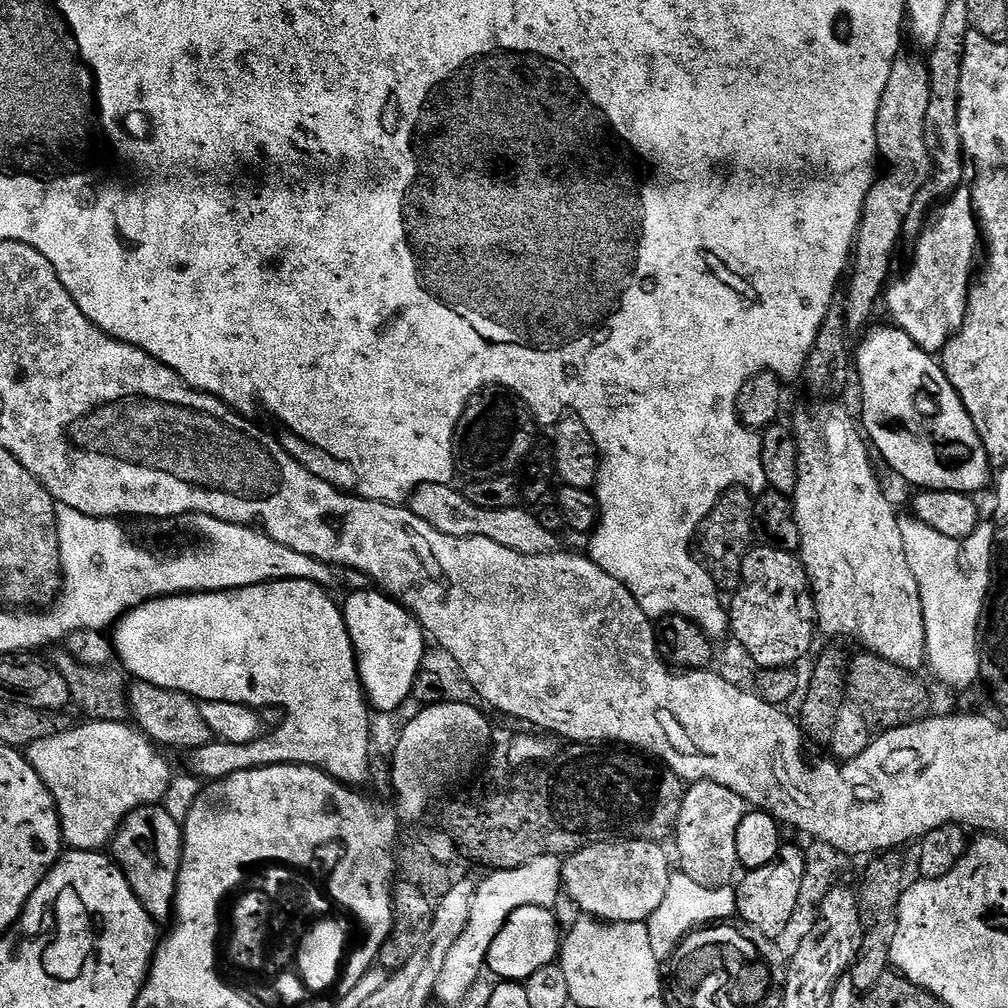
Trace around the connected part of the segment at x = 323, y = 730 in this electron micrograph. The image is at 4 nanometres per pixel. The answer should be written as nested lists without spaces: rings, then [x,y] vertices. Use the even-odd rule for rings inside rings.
[[[270,580],[267,584],[255,584],[249,588],[232,588],[229,592],[193,592],[191,594],[181,594],[179,596],[163,596],[160,600],[151,600],[146,602],[142,606],[138,606],[132,612],[128,612],[124,616],[120,617],[118,623],[114,628],[114,652],[118,657],[119,663],[122,665],[123,671],[127,673],[129,677],[135,678],[137,681],[153,684],[154,686],[162,686],[166,690],[174,690],[175,692],[184,692],[187,696],[195,698],[197,701],[203,702],[209,700],[210,702],[234,702],[235,704],[247,704],[248,707],[254,708],[257,710],[264,709],[266,707],[281,707],[285,711],[285,722],[283,726],[276,727],[263,733],[258,739],[255,739],[254,742],[248,743],[226,743],[224,741],[212,740],[209,741],[204,747],[196,748],[191,751],[190,756],[192,756],[192,768],[191,771],[199,776],[201,779],[209,780],[212,782],[218,780],[224,780],[228,776],[232,776],[234,773],[245,772],[248,769],[258,769],[258,768],[268,768],[270,765],[282,765],[286,762],[284,756],[268,756],[268,748],[280,748],[284,744],[284,733],[289,732],[290,735],[296,736],[296,740],[300,743],[300,756],[298,756],[299,763],[308,764],[312,768],[320,768],[326,774],[330,774],[336,780],[340,780],[346,785],[349,786],[364,786],[368,780],[368,775],[372,772],[372,720],[368,717],[368,712],[370,713],[370,705],[366,699],[366,693],[364,691],[364,685],[360,682],[360,667],[356,664],[356,651],[352,645],[352,639],[348,633],[348,627],[344,621],[344,613],[342,611],[341,605],[339,603],[335,604],[330,597],[327,596],[325,589],[321,585],[315,584],[313,580]]]

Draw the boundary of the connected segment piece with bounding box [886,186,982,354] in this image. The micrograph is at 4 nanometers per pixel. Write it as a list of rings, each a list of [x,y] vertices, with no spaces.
[[[961,186],[935,209],[936,217],[928,224],[928,229],[920,236],[916,249],[912,252],[912,265],[904,272],[901,280],[893,279],[886,289],[886,304],[892,315],[891,323],[901,328],[922,350],[933,354],[943,353],[949,340],[960,331],[968,309],[968,290],[974,283],[972,271],[976,268],[976,255],[982,252],[980,222],[972,205],[972,189]]]

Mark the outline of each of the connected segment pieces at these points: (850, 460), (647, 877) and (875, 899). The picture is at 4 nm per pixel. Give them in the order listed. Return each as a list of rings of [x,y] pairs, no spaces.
[[[812,402],[805,412],[796,416],[794,431],[796,433],[796,449],[798,450],[798,486],[794,493],[794,507],[798,534],[800,535],[800,551],[798,559],[808,573],[808,582],[812,586],[812,594],[816,598],[816,619],[821,633],[828,636],[841,636],[844,640],[853,640],[861,644],[864,652],[873,652],[875,656],[886,658],[906,669],[907,672],[919,673],[926,664],[926,622],[922,614],[922,598],[918,578],[914,578],[914,570],[910,570],[910,562],[906,562],[906,546],[902,546],[902,530],[900,529],[901,517],[896,516],[892,504],[888,501],[886,493],[880,489],[880,480],[872,469],[872,456],[869,441],[858,423],[857,417],[852,416],[843,408],[840,402]]]
[[[613,840],[606,844],[591,844],[589,848],[583,848],[577,852],[573,852],[571,856],[563,861],[563,891],[568,894],[569,898],[581,908],[580,912],[585,917],[596,917],[598,920],[608,921],[610,923],[642,923],[649,920],[654,914],[654,910],[658,910],[658,906],[662,906],[662,898],[666,898],[666,886],[670,882],[673,869],[668,868],[668,856],[663,852],[661,845],[654,840]]]
[[[896,852],[881,853],[873,857],[864,872],[864,882],[858,886],[859,919],[862,935],[858,951],[848,969],[857,993],[872,989],[876,982],[889,971],[894,937],[898,930],[898,906],[906,887],[904,864]]]

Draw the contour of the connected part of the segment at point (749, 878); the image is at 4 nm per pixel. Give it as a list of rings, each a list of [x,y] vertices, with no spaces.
[[[785,843],[772,864],[745,871],[744,881],[736,888],[736,910],[749,928],[757,928],[764,936],[776,938],[785,929],[798,903],[805,868],[805,853]]]

